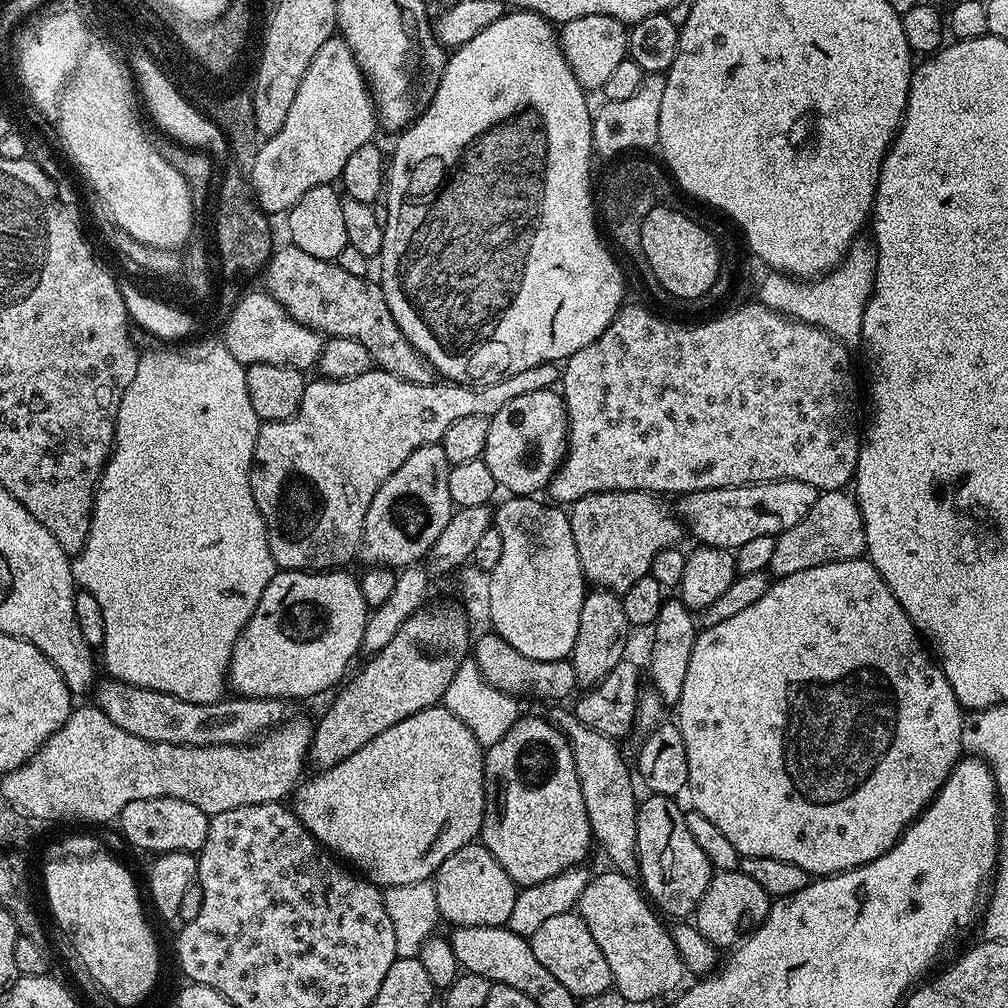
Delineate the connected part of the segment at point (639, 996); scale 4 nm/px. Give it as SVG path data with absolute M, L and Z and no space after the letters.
M607 871L598 877L595 875L588 882L582 898L576 903L576 910L586 922L586 926L589 926L594 942L598 943L598 948L602 950L606 962L609 963L612 983L616 991L633 1005L654 1000L681 984L684 976L686 977L684 963L681 955L678 954L677 947L674 946L669 927L660 922L661 917L644 897L643 891L637 886L637 883L631 877L624 876L618 871Z

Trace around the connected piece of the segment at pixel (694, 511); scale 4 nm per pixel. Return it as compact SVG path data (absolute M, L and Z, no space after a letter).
M771 480L765 484L715 488L681 495L678 512L687 531L693 532L701 545L735 550L742 546L742 542L763 536L777 537L781 532L790 530L790 526L798 526L798 522L810 514L810 506L814 506L817 495L818 490L806 482Z

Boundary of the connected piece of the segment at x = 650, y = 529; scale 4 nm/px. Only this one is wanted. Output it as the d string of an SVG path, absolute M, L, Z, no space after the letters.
M595 492L573 502L567 509L570 530L574 530L574 546L578 546L578 558L582 562L585 581L596 588L623 594L638 582L638 578L649 575L654 558L667 548L677 547L680 535L686 528L681 517L668 509L667 499L650 492Z

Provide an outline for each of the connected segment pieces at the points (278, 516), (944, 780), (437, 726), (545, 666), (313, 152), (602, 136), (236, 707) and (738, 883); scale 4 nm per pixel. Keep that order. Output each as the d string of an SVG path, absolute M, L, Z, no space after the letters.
M555 363L539 364L510 378L502 378L502 382L483 386L402 382L402 378L394 378L394 374L379 370L345 380L315 379L305 383L302 402L296 413L285 420L261 423L254 442L250 490L266 522L270 554L280 570L326 572L348 566L352 559L357 559L366 510L370 510L374 494L378 494L382 482L386 482L386 478L390 478L390 474L394 474L394 470L398 470L418 446L441 443L446 430L450 430L458 418L491 418L506 406L506 402L514 402L514 398L522 398L522 394L555 389L561 383L562 372Z
M867 558L830 562L773 579L758 602L726 618L726 622L707 625L694 642L678 711L688 763L686 796L692 799L694 811L710 818L740 851L741 857L782 858L782 862L802 866L812 878L835 878L840 872L859 870L863 864L875 864L877 858L897 847L900 835L907 832L908 825L939 797L940 787L948 783L949 776L955 773L956 763L962 758L965 713L958 698L954 690L950 690L950 682L946 682L946 674L939 663L922 643L906 610L902 610L882 574L878 574Z
M443 706L418 710L418 714L410 714L410 718L402 718L402 722L398 722L398 726L390 726L390 730L382 730L382 734L378 734L378 738L370 738L370 742L366 742L366 746L362 746L362 750L354 750L354 754L350 754L350 758L338 762L338 766L317 771L315 773L317 776L310 777L311 775L309 775L295 789L294 811L296 817L304 823L306 830L315 840L320 841L329 852L335 854L341 861L347 862L364 879L372 881L381 889L431 881L435 877L436 871L442 866L442 862L446 862L446 858L450 858L450 854L462 850L462 846L473 843L480 835L486 806L484 754L485 749L480 747L478 738L474 738L474 734L470 734L470 730L466 730L466 722L454 718L454 714L450 714L450 710L446 710Z
M491 630L485 632L485 636L480 636L477 640L475 637L474 659L485 678L498 690L513 694L525 692L526 695L537 696L540 700L556 700L552 702L564 702L572 691L577 691L578 685L571 659L542 662L526 658L526 654L518 654L514 646L510 646L495 632Z
M331 36L329 40L322 42L318 54L314 54L314 62L310 62L310 70L306 70L302 86L298 86L298 94L294 94L294 102L286 114L286 122L282 122L282 130L267 137L256 149L250 183L257 203L268 214L287 213L294 202L298 202L298 198L306 194L306 190L314 190L314 186L319 184L339 181L350 154L354 154L358 146L373 143L375 136L372 135L375 132L378 132L378 117L376 105L372 103L370 95L369 81L362 74L343 36Z
M649 72L642 86L630 98L619 102L604 100L592 118L592 150L597 157L628 154L631 148L655 149L660 142L658 114L662 114L662 90L666 90L665 73Z
M104 678L95 685L95 707L101 708L114 722L134 734L134 738L146 738L155 744L189 744L190 746L218 746L219 744L251 744L269 733L286 719L285 701L263 700L249 696L233 695L232 700L221 698L209 704L186 702L165 692L139 688L124 680Z
M742 871L716 872L704 897L700 899L700 905L694 913L696 929L703 934L705 940L715 944L717 949L731 949L741 939L740 932L748 934L757 926L763 925L770 916L770 898L754 878L746 878Z

